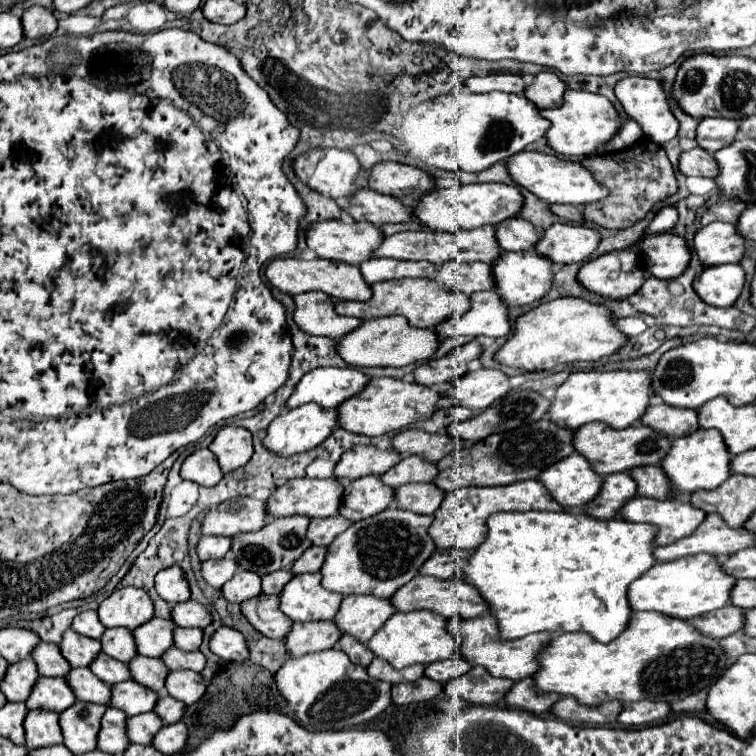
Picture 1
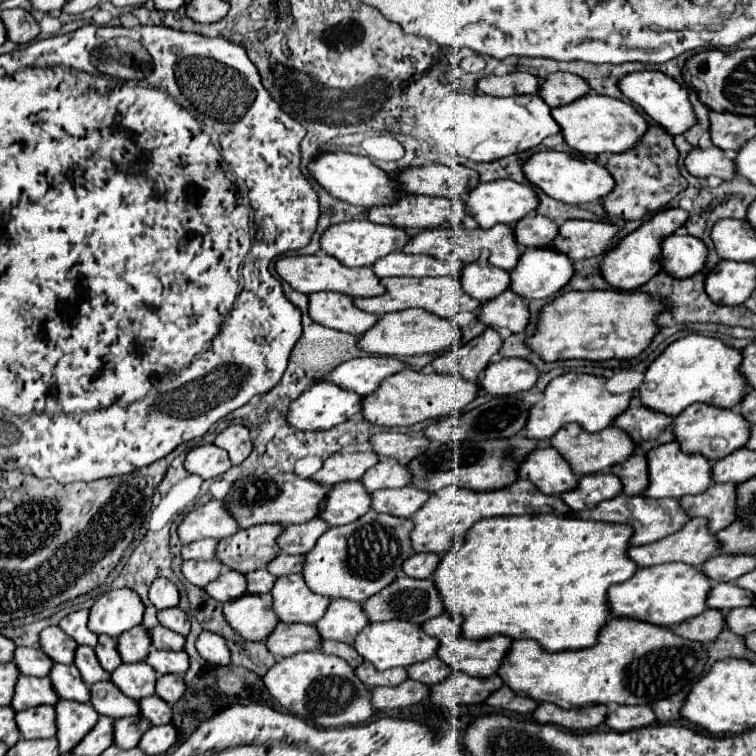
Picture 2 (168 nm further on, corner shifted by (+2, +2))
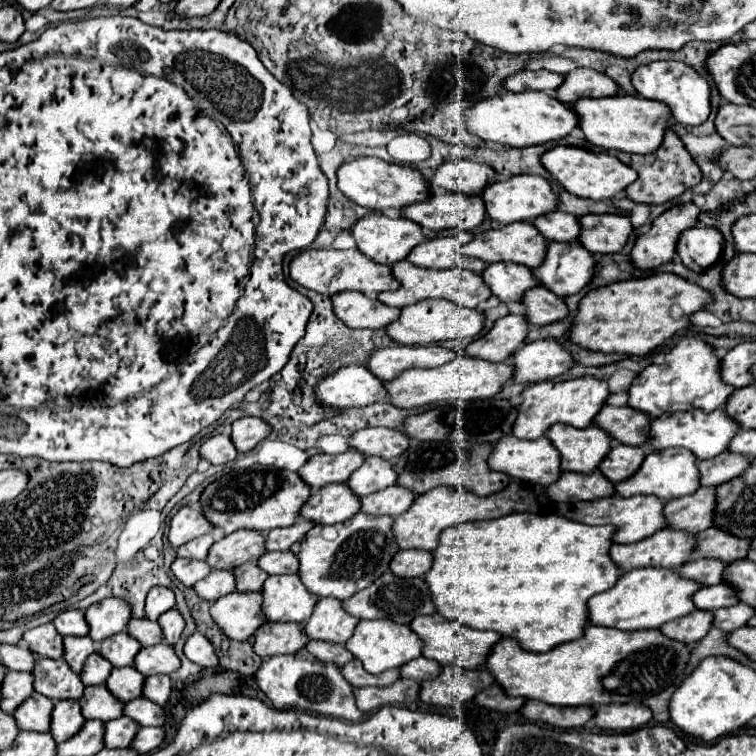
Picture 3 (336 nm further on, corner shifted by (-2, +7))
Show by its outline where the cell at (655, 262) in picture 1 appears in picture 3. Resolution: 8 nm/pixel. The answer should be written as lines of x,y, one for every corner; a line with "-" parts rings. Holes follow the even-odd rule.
692,226
682,232
678,244
676,244
676,254
680,256
682,264
690,268
692,272
702,272
710,268
722,250
722,236
714,228
702,228
702,226

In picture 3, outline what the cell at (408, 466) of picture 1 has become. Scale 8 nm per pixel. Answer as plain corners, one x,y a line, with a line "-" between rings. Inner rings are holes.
368,456
364,464
350,476
348,486
354,490
356,496
364,498
372,492
394,486
396,480
398,480
398,474
394,472
394,466
390,460

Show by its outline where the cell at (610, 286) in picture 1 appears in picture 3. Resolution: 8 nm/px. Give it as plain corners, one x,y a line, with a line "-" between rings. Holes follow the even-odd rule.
692,202
690,204
678,204
666,212
662,212
650,226
648,232
640,234
634,242
634,248
630,252
630,260
634,264
634,268
638,270
654,270
666,262
672,260
674,252
676,252
676,240
678,236
686,230
686,228
692,228
696,222
698,222
698,214
700,214
700,208
696,208

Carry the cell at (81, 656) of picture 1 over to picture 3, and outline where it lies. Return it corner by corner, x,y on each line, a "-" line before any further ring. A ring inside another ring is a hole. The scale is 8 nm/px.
42,624
24,634
24,642
28,642
30,650
38,658
62,658
64,646
62,646
62,634
54,628
54,624

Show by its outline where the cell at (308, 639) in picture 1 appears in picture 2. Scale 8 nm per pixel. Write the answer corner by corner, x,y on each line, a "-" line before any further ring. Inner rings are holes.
278,623
276,629
268,635
266,647
272,655
290,657
302,651
316,651
320,647
320,637
312,625

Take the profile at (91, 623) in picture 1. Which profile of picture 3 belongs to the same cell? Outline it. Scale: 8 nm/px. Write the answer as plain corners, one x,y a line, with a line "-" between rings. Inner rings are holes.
66,610
54,618
54,626
62,636
88,636
90,626
84,618
84,610

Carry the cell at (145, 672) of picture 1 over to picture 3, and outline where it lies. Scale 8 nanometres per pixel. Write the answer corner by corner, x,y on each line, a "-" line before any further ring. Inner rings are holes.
122,666
122,668
114,668
106,680
108,690
114,690
114,694
118,698
122,698
124,702
130,702
138,696
142,696
142,688
144,688
146,676
140,674
134,666

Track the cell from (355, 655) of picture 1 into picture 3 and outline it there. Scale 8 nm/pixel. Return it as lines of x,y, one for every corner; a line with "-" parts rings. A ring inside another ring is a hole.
310,640
306,644
306,650
310,650
310,654
314,654
318,660
322,660
322,662
334,662
338,666
344,666
346,662
354,660
354,656
350,654
350,650
346,650
346,646
334,644
334,642

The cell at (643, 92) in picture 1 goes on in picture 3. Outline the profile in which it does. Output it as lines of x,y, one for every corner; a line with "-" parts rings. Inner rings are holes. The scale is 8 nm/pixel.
668,60
640,66
632,74
632,84
636,92
644,98
664,102
670,108
672,118
682,126
700,126
702,122
706,122
710,114
710,84
698,72
694,72
690,66
682,62

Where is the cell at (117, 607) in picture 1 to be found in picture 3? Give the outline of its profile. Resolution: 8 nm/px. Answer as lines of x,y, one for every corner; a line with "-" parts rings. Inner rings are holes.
104,598
86,610
90,624
90,638
100,644
102,640
122,632
132,618
132,606
122,598

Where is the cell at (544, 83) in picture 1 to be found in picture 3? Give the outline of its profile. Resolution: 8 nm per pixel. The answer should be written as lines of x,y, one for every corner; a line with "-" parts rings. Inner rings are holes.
576,68
564,76
564,82
556,90
556,100
564,104
572,104
580,98
602,98
602,96
614,96
618,94
618,84
606,74
598,74
590,68

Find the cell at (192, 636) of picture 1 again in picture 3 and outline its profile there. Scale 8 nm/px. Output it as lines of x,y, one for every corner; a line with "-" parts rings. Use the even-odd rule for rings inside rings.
148,618
130,620
128,622
128,632
130,632
130,636
138,638
138,642
142,642
142,646
154,646
154,644
164,642
164,634
162,634
160,624
152,622

